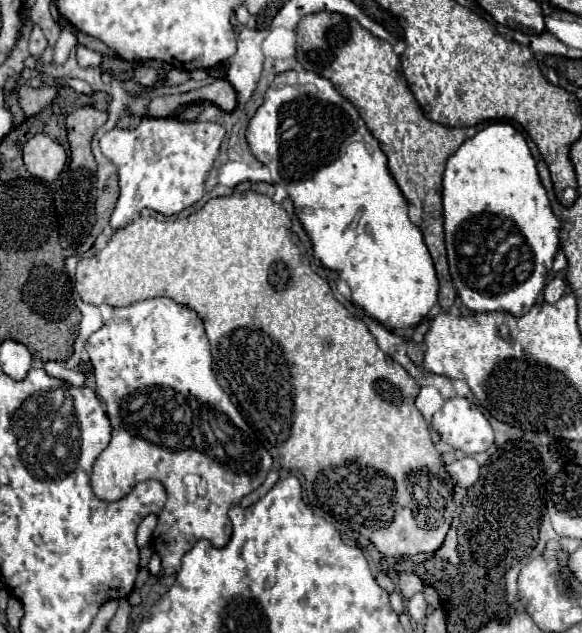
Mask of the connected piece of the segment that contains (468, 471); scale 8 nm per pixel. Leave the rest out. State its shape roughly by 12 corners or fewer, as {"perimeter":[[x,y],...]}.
{"perimeter":[[464,456],[446,470],[454,482],[470,488],[480,476],[480,464]]}

